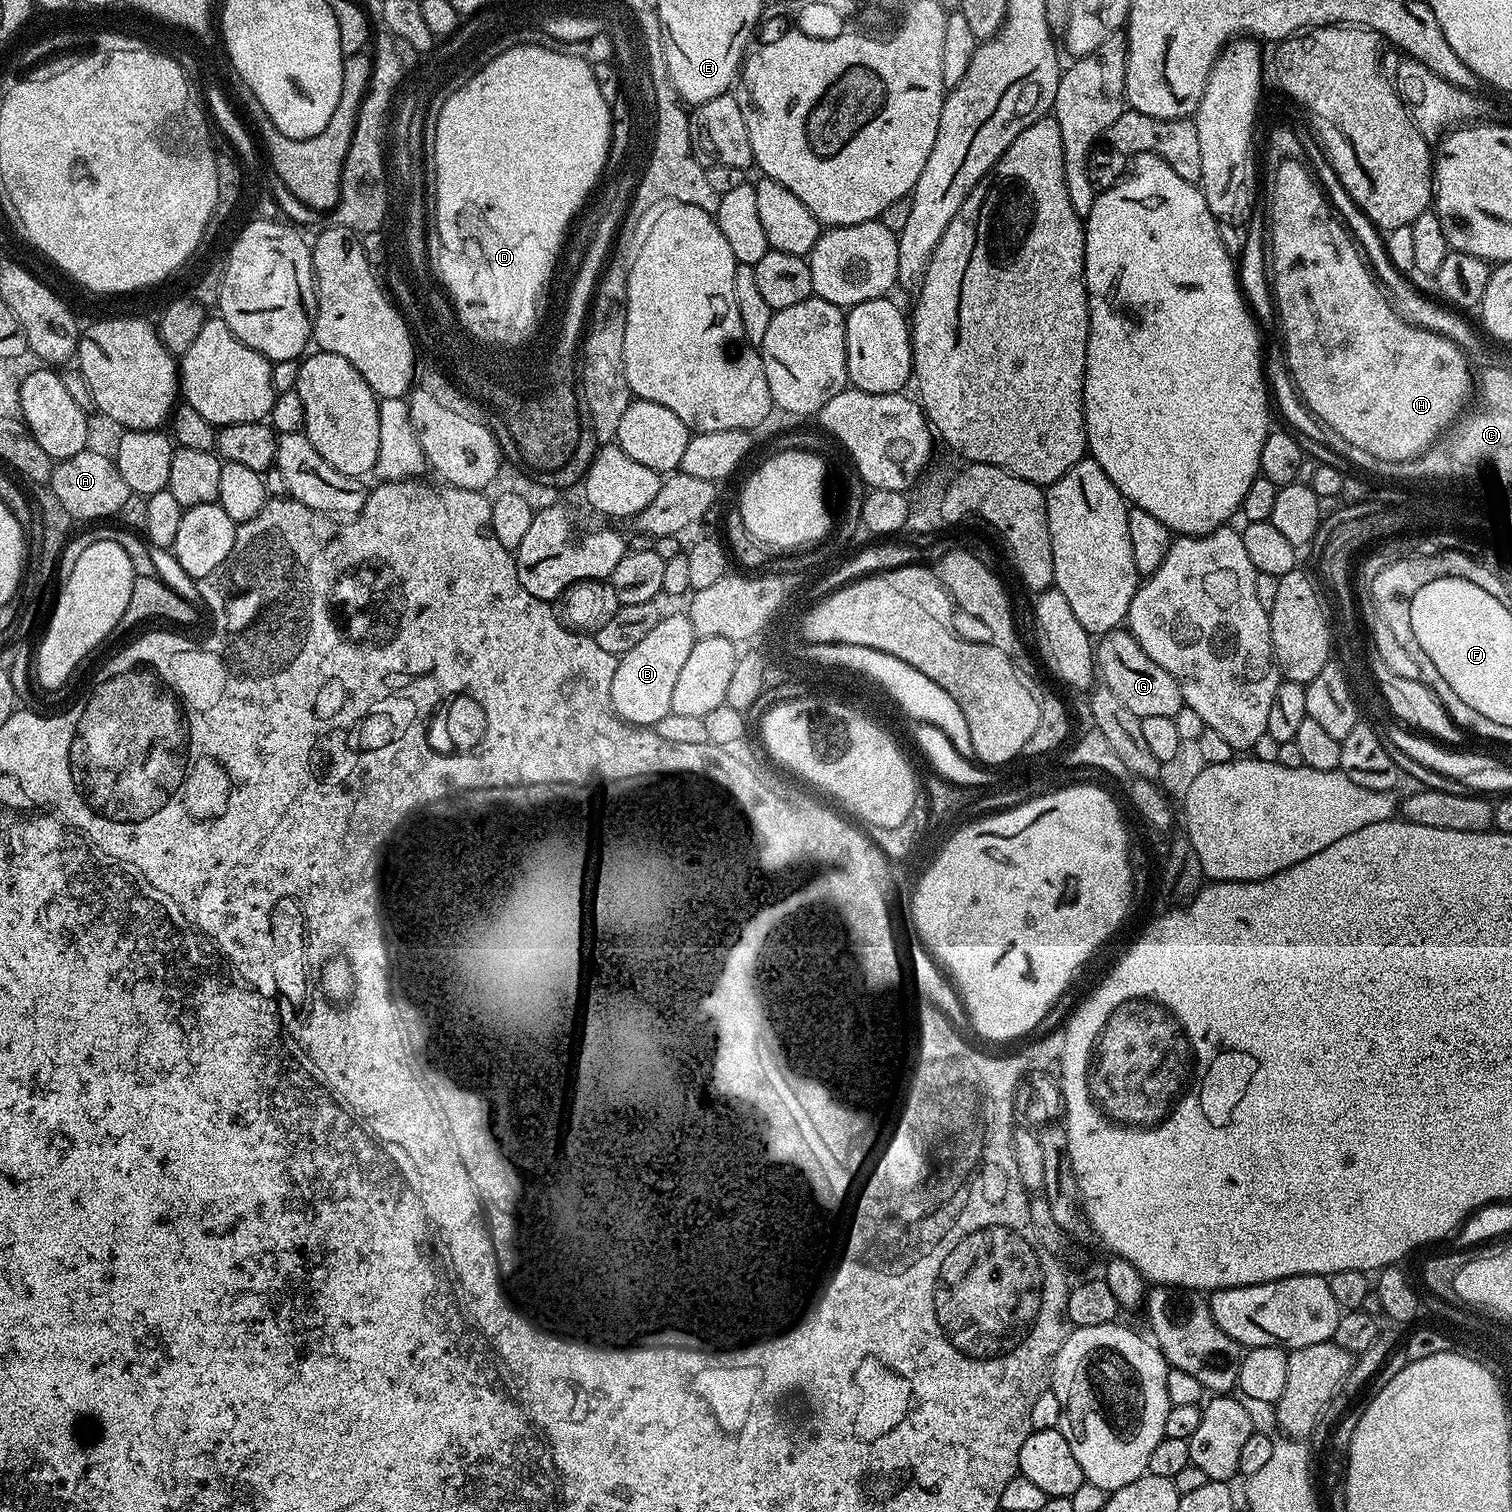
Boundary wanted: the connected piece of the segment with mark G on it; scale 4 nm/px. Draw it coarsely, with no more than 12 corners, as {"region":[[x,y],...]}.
{"region":[[1123,627],[1099,637],[1094,668],[1139,716],[1185,711],[1166,674]]}

